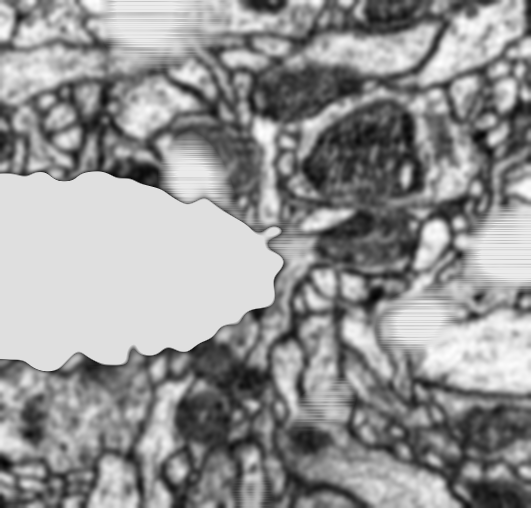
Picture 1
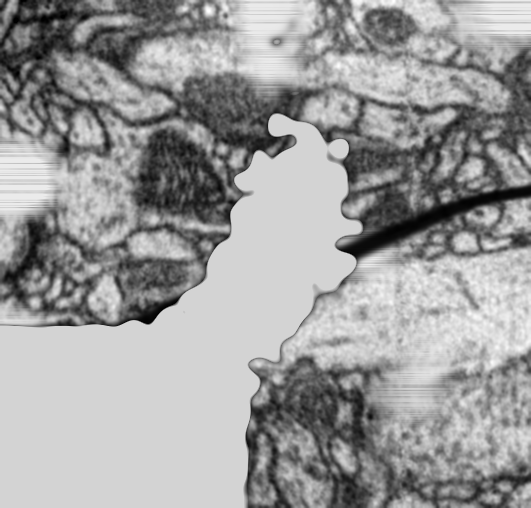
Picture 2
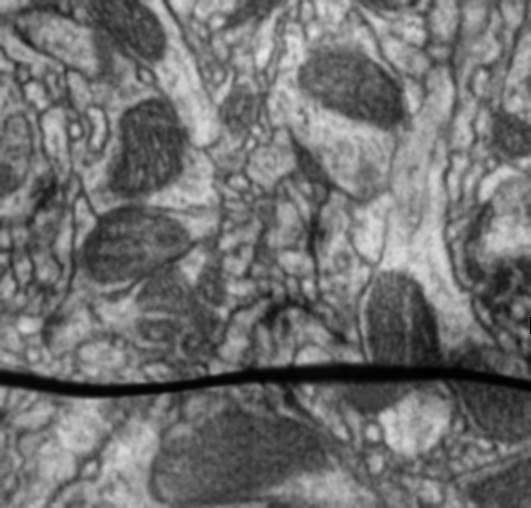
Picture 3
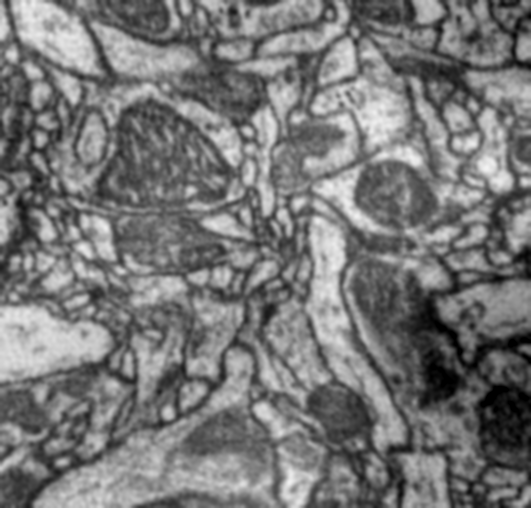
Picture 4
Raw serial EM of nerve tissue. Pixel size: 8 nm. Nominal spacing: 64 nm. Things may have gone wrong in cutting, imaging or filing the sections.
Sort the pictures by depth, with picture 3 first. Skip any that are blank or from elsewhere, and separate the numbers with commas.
3, 4, 1, 2

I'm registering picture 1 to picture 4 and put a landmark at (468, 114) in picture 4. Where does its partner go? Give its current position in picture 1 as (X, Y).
(60, 102)

